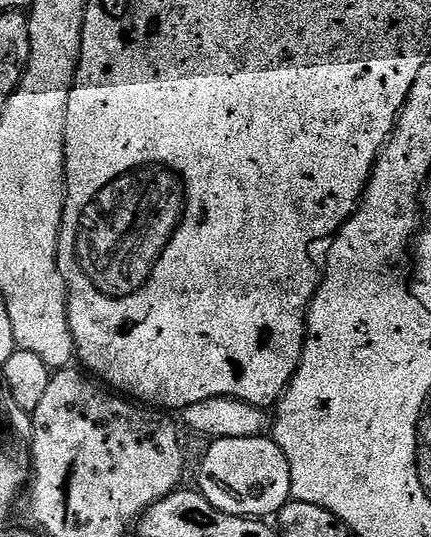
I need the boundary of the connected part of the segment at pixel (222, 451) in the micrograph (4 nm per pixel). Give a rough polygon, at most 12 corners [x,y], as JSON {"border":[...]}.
{"border":[[269,436],[207,446],[196,485],[228,515],[270,519],[291,500]]}

